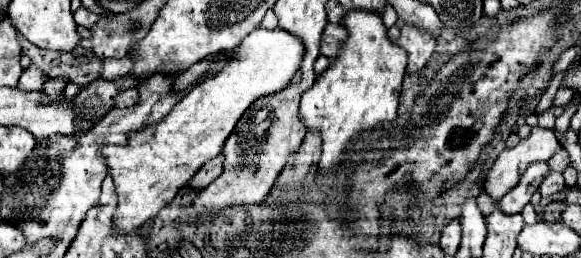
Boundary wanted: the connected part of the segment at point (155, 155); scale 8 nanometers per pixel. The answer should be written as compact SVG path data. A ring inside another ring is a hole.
M259 27L243 39L243 43L237 49L237 55L231 61L227 61L227 65L221 73L217 73L209 81L203 81L197 87L193 87L171 109L171 113L167 117L163 117L163 121L149 125L145 129L139 129L139 133L131 133L127 137L127 145L107 145L103 149L103 159L105 159L107 171L115 183L115 191L119 197L115 217L113 217L113 233L115 235L135 233L141 225L155 219L157 213L175 199L179 189L183 189L191 181L191 177L197 173L197 169L201 169L203 163L207 163L209 159L213 159L221 153L227 137L235 129L243 111L255 99L259 99L263 95L277 93L289 85L291 77L295 75L295 71L301 65L303 53L305 53L303 43L297 37L291 37L287 31L283 31L283 29L267 31L267 29Z

